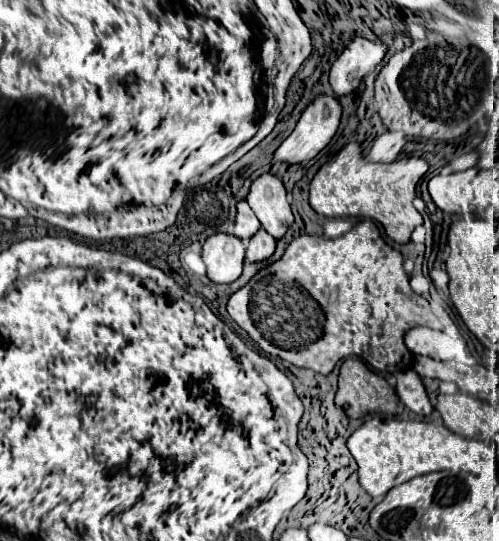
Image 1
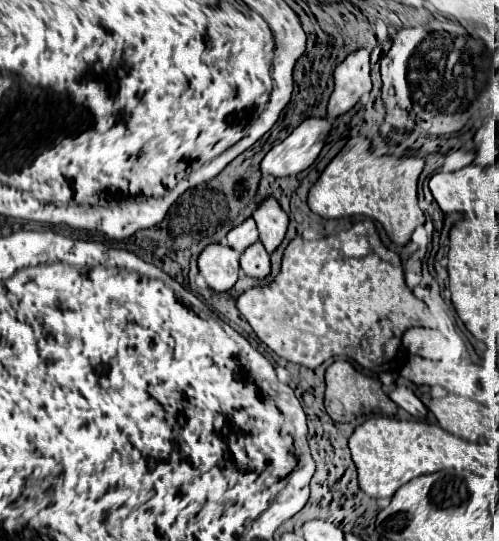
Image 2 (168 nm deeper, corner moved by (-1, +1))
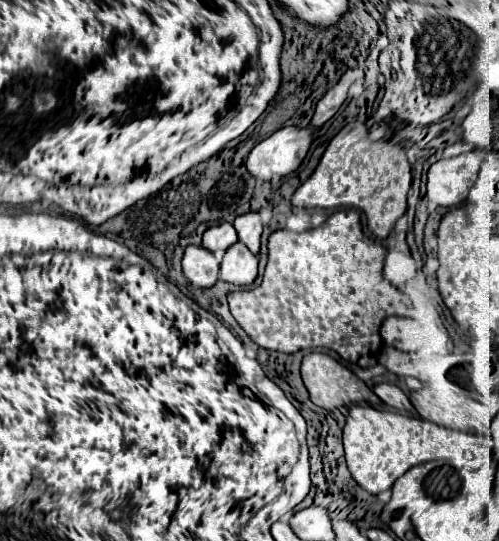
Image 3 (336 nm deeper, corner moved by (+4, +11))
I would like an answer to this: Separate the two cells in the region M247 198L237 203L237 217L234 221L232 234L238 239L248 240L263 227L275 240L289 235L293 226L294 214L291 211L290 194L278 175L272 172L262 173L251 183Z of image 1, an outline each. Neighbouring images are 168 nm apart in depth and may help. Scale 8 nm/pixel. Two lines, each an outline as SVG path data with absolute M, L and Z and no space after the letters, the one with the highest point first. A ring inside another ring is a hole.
M272 172L262 173L250 187L246 200L261 227L275 240L289 235L294 214L291 211L290 194L280 177Z
M246 199L239 201L236 207L237 217L234 221L232 234L236 235L238 239L246 241L257 233L258 229L261 228L261 224Z

